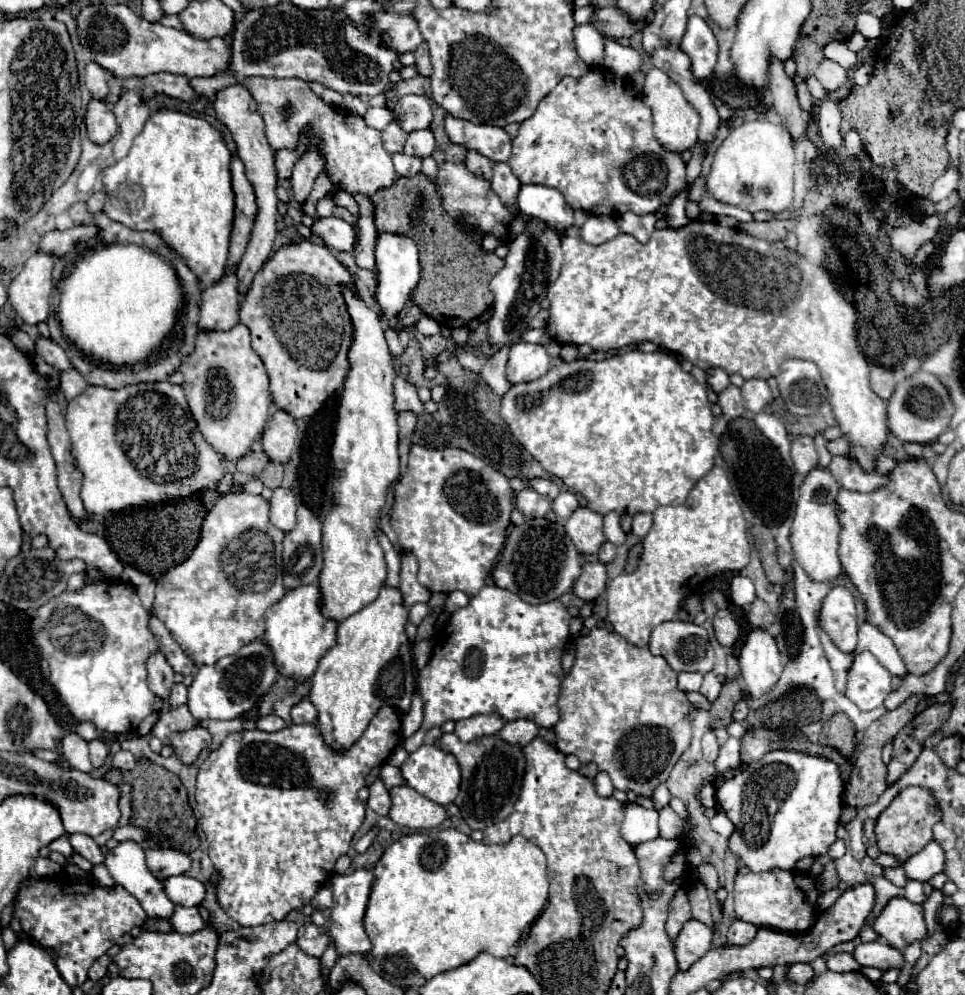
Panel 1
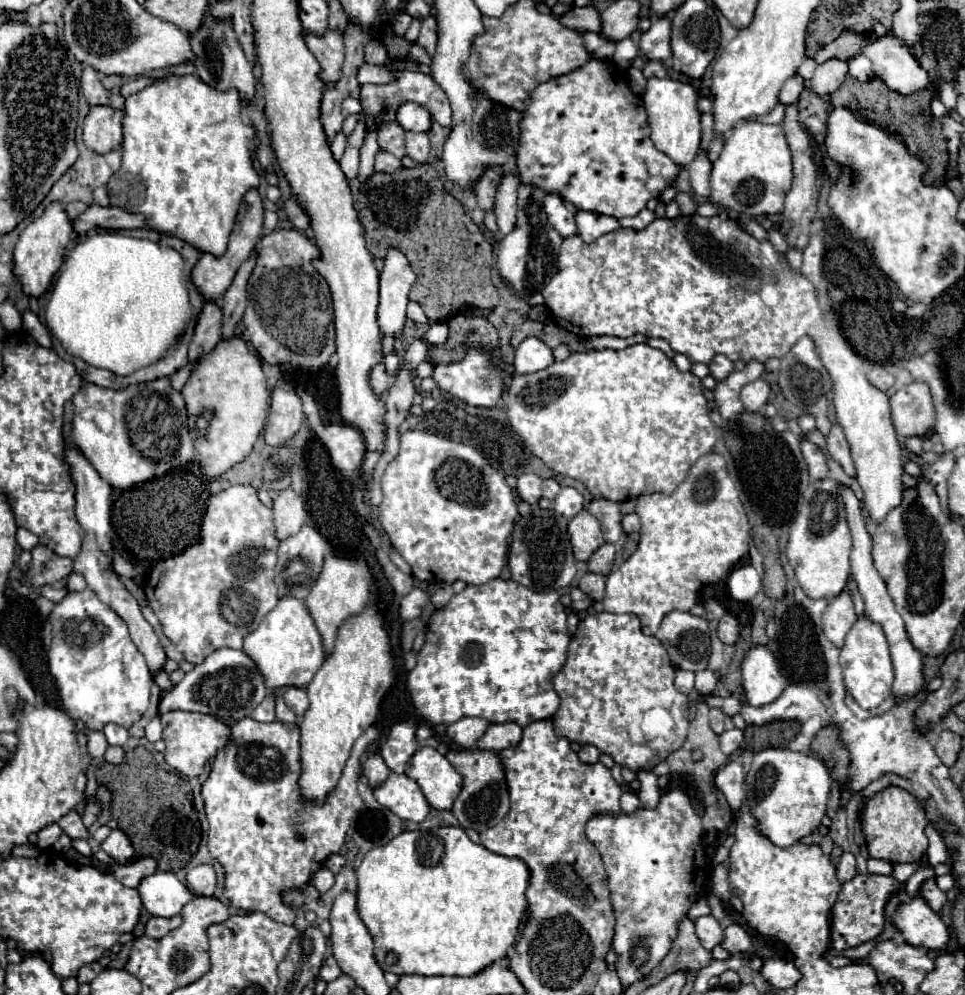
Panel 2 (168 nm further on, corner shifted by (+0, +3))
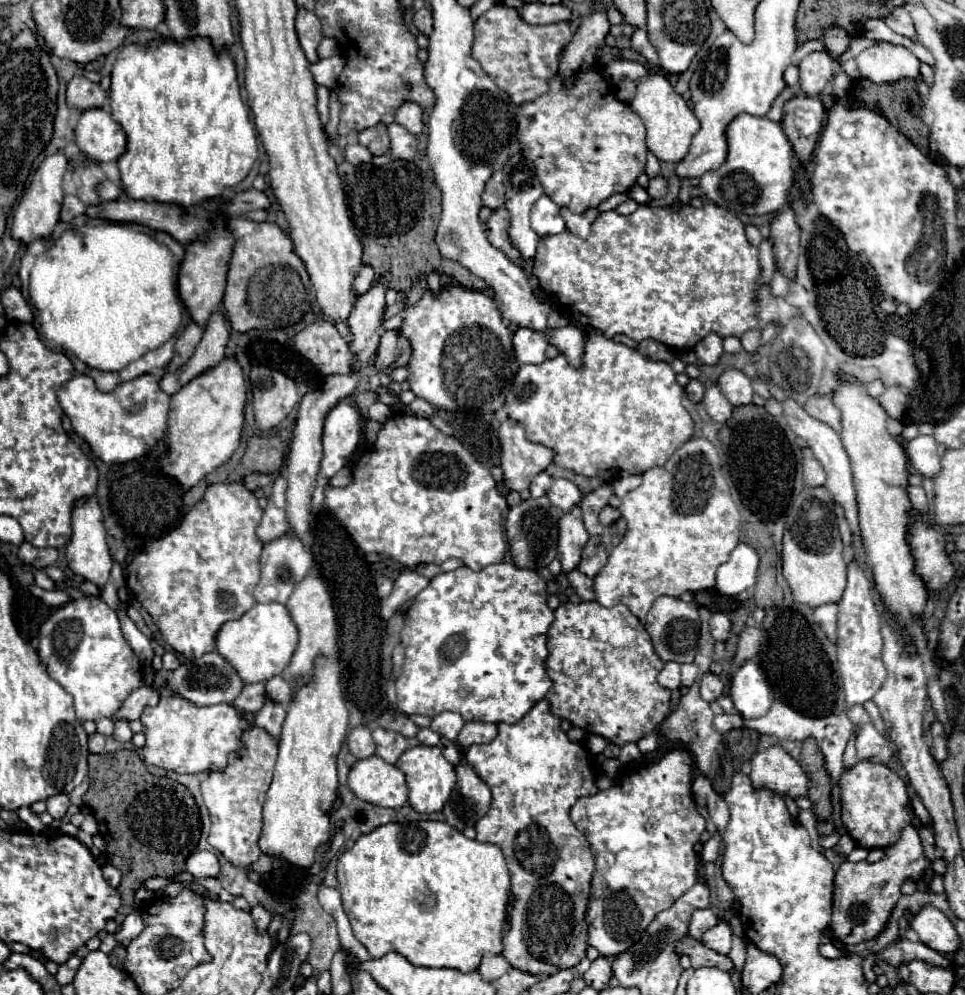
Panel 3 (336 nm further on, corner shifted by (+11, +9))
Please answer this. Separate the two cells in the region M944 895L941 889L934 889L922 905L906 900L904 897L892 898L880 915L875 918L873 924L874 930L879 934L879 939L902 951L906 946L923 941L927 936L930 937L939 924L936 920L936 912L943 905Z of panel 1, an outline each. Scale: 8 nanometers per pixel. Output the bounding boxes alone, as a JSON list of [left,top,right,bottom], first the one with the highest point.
[[922,889,945,937],[873,897,928,950]]

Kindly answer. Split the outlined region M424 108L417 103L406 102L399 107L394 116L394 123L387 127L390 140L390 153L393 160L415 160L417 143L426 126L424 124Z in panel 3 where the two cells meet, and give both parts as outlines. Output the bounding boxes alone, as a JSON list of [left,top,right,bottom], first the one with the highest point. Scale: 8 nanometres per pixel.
[[394,102,426,137],[387,123,419,160]]

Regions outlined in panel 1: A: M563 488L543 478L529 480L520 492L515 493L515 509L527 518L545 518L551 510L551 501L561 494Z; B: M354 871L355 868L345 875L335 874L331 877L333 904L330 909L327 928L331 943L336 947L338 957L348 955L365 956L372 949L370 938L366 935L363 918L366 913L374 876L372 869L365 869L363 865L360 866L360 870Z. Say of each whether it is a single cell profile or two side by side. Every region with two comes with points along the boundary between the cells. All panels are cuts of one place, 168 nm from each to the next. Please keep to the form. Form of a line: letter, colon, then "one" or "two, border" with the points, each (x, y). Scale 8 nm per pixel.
A: two, border (526, 485), (539, 493), (551, 500)
B: one

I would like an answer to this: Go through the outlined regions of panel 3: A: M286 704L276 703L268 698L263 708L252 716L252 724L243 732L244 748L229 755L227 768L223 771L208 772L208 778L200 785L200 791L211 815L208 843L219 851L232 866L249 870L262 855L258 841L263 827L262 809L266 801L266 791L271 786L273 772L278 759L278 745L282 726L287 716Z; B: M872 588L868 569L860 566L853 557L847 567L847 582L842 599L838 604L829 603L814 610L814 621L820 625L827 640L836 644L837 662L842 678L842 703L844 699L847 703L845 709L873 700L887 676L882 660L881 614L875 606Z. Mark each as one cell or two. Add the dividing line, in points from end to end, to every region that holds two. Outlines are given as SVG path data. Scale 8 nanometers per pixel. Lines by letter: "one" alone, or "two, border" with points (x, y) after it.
A: two, border (252, 724), (263, 728), (278, 740)
B: two, border (838, 604), (837, 629), (835, 631), (836, 643)

